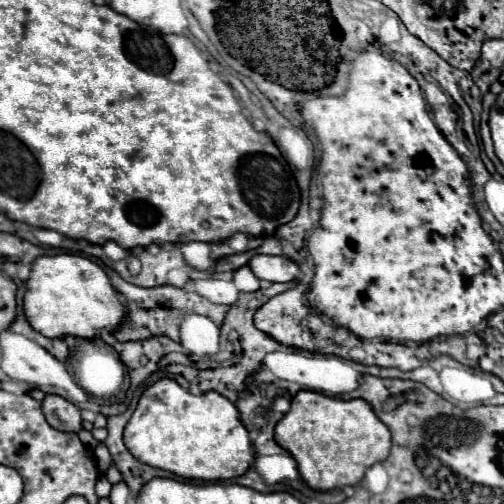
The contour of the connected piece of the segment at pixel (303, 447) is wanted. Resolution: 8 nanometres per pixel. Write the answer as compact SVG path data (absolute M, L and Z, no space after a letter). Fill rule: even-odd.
M298 391L290 411L276 423L276 443L296 459L308 487L328 491L358 485L368 467L384 461L390 453L390 431L364 399L344 401L316 391Z

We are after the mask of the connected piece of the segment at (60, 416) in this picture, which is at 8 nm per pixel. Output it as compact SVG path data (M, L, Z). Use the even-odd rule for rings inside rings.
M46 395L42 401L42 411L46 421L58 431L78 433L82 429L82 417L78 407L60 395Z

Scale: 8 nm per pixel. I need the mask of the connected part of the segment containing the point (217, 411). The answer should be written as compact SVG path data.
M158 379L144 389L136 411L124 427L124 445L146 465L170 471L184 479L232 479L252 465L254 449L232 401L216 391L192 395L174 379Z

